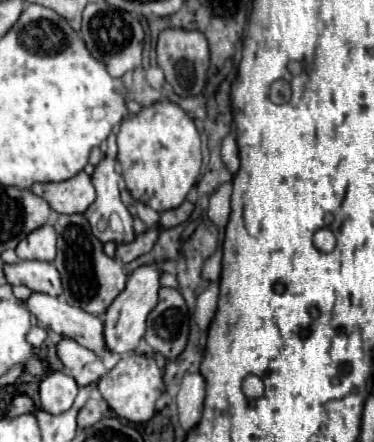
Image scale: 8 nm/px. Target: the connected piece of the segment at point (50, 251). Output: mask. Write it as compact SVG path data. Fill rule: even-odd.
M42 225L32 231L26 239L22 239L16 247L16 255L20 259L36 259L36 261L54 261L56 257L56 231L52 225Z

